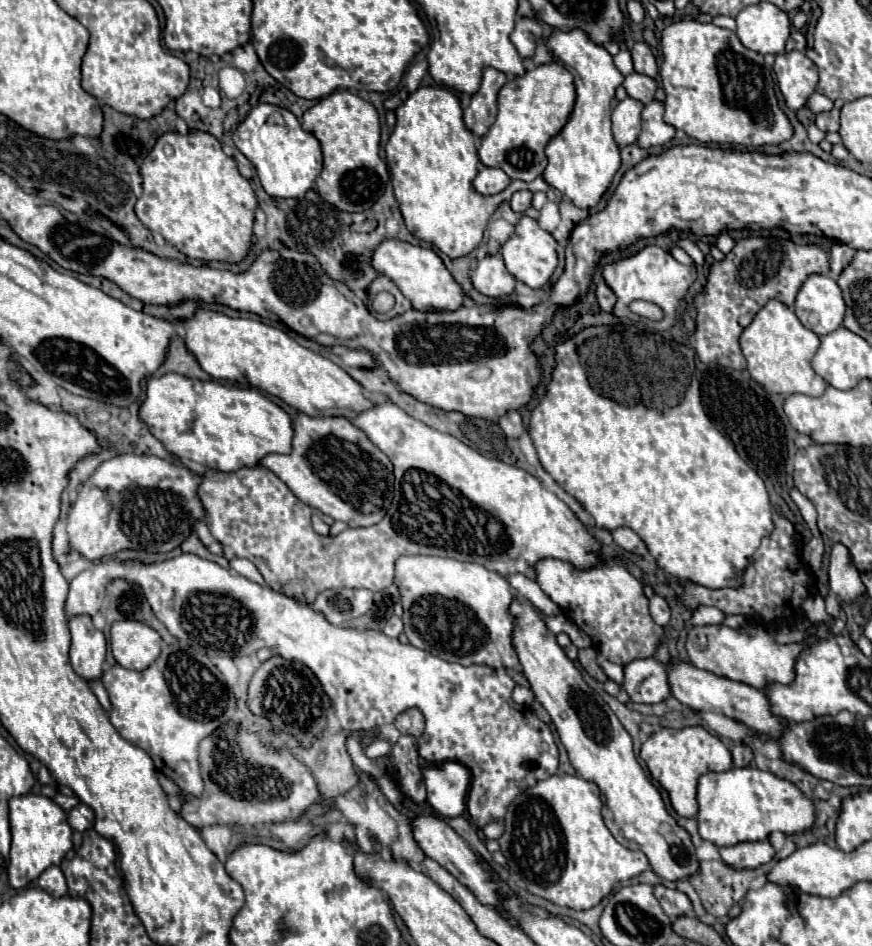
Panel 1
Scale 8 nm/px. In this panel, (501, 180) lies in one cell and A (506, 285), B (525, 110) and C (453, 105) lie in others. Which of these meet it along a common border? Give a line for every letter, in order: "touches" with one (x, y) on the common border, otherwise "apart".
A: apart
B: touches (497, 168)
C: touches (481, 192)

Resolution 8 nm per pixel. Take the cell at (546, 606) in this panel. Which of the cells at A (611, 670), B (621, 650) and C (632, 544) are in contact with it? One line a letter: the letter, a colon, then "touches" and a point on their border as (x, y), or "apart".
A: apart
B: touches (548, 596)
C: apart

